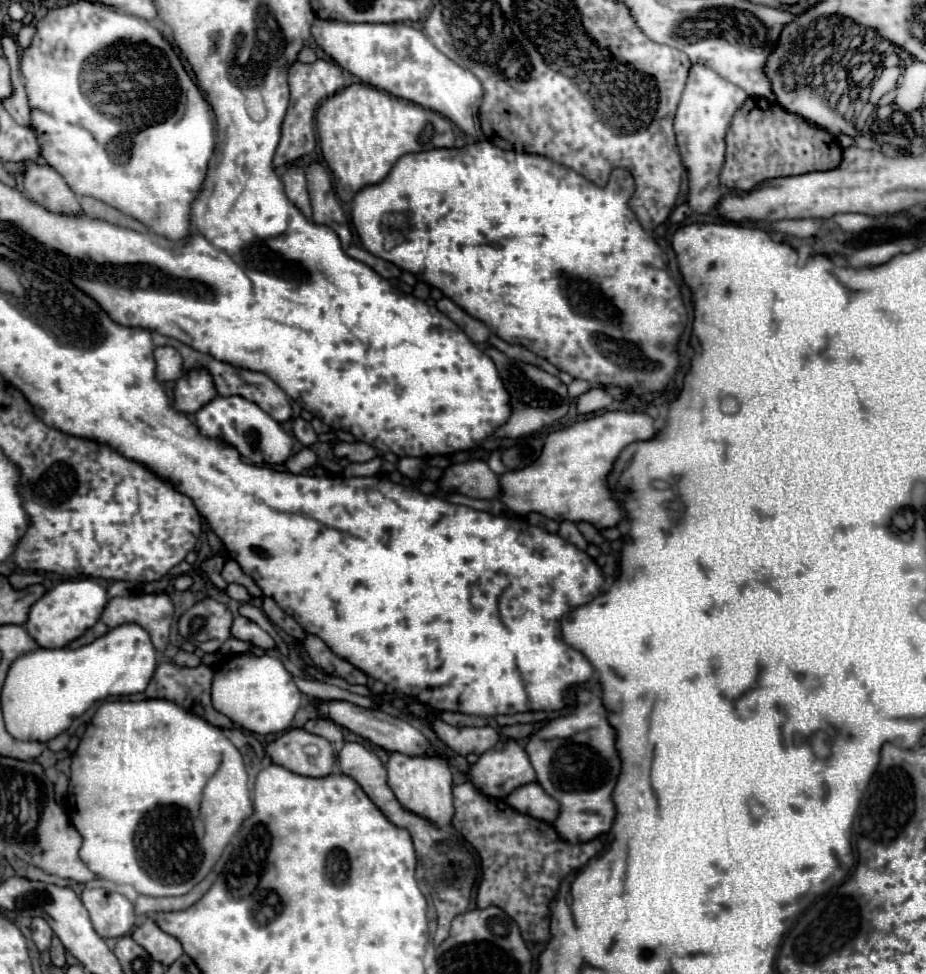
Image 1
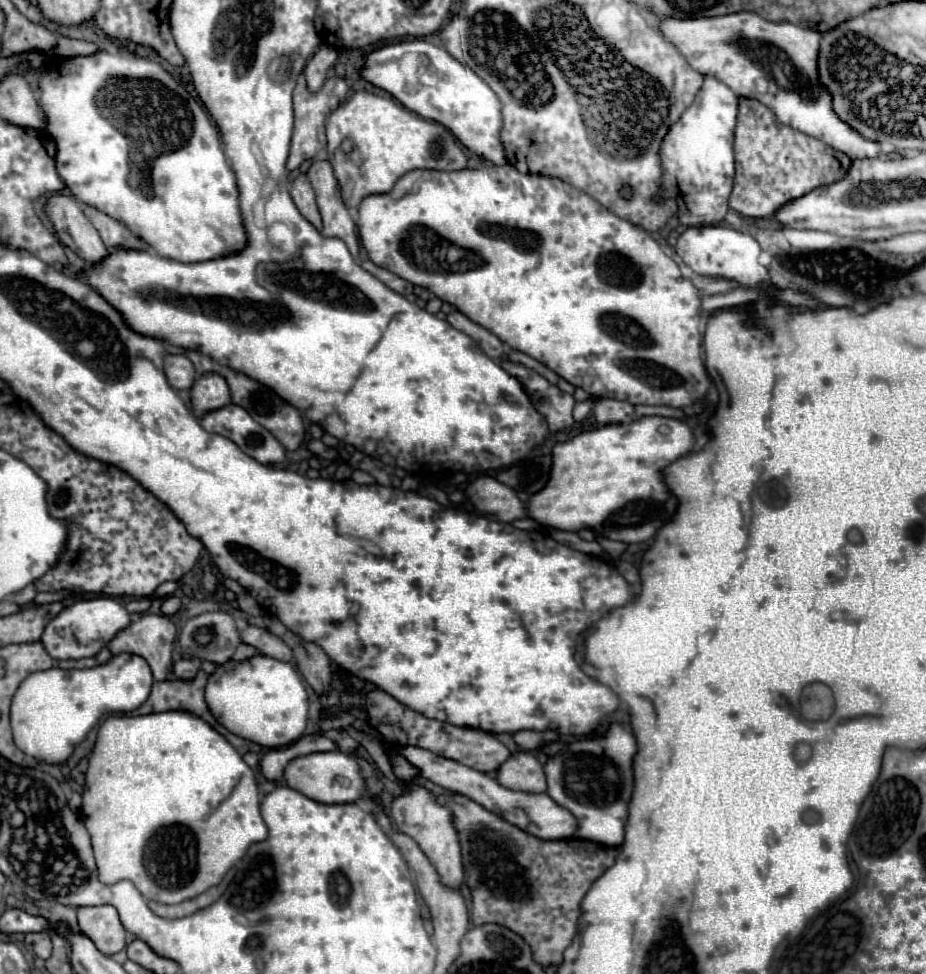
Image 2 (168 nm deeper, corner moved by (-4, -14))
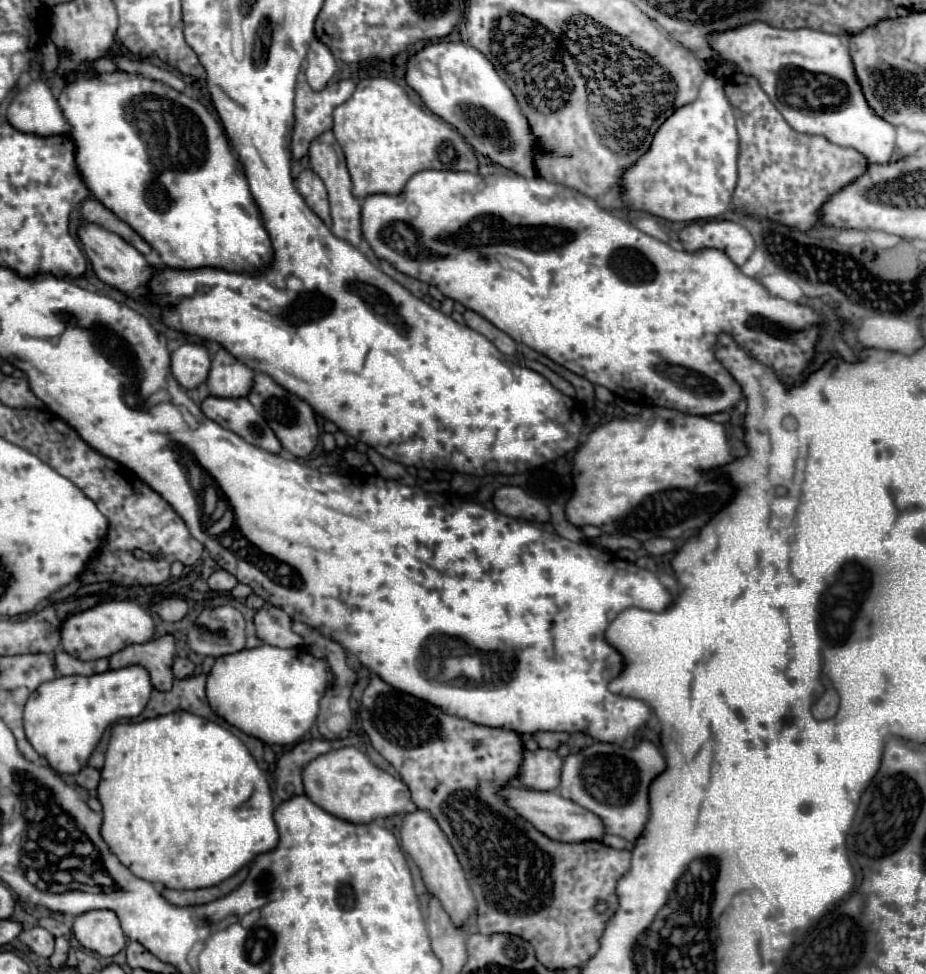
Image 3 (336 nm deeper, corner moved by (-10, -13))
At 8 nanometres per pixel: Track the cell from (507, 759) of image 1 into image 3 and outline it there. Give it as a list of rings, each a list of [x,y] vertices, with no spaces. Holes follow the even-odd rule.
[[[549,749],[525,751],[525,759],[519,771],[519,781],[535,791],[553,791],[561,781],[563,759]]]

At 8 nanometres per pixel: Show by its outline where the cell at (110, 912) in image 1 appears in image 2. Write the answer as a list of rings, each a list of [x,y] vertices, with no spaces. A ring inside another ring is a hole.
[[[83,906],[77,912],[79,930],[107,956],[121,952],[127,946],[127,930],[113,906]]]

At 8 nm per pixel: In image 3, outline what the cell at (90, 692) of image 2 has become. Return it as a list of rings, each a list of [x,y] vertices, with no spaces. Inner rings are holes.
[[[123,667],[89,677],[59,677],[41,685],[27,701],[23,725],[33,749],[63,775],[75,775],[85,765],[105,729],[125,717],[137,717],[151,697],[149,673],[139,667]]]

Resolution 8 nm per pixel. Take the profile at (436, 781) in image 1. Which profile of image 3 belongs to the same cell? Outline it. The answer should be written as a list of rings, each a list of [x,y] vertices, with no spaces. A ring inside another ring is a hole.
[[[415,811],[411,815],[405,815],[403,827],[401,827],[401,847],[419,867],[429,895],[433,895],[441,901],[443,911],[451,917],[455,927],[463,927],[475,909],[475,897],[471,893],[471,887],[467,885],[465,873],[455,857],[453,847],[449,845],[447,837],[439,829],[439,825],[435,825],[435,819],[423,811]]]

